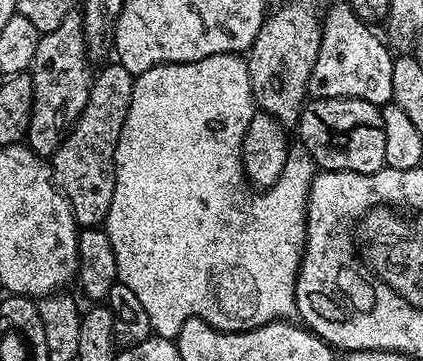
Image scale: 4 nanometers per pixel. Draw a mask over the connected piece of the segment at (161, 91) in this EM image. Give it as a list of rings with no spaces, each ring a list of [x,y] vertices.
[[[220,53],[219,55],[211,55],[207,59],[199,59],[191,63],[183,63],[182,65],[156,65],[151,67],[145,73],[136,74],[133,83],[133,94],[131,95],[131,107],[127,111],[127,119],[123,123],[123,131],[119,135],[119,143],[115,147],[115,195],[111,195],[111,207],[109,213],[105,216],[103,228],[105,233],[111,239],[111,247],[115,247],[115,263],[117,264],[117,279],[120,284],[131,287],[131,291],[135,291],[135,295],[139,299],[139,303],[143,303],[143,307],[147,311],[147,319],[151,319],[151,327],[153,333],[158,337],[168,337],[175,339],[179,335],[179,331],[183,327],[183,323],[192,317],[203,319],[209,325],[213,325],[217,329],[226,329],[229,333],[238,333],[239,331],[253,330],[255,327],[266,325],[269,322],[277,320],[290,320],[294,318],[297,312],[297,300],[295,299],[295,283],[297,282],[297,271],[301,263],[301,256],[304,253],[305,246],[305,205],[308,201],[309,189],[313,183],[315,176],[315,166],[312,157],[304,146],[294,146],[288,155],[287,161],[283,165],[283,170],[279,173],[279,178],[271,186],[271,188],[257,193],[255,197],[249,194],[250,188],[245,179],[243,171],[240,167],[241,163],[241,144],[243,143],[243,135],[249,126],[249,120],[253,118],[255,112],[255,102],[253,92],[251,91],[251,83],[249,82],[249,63],[244,56],[235,53]]]

